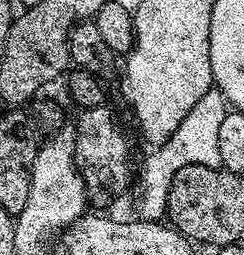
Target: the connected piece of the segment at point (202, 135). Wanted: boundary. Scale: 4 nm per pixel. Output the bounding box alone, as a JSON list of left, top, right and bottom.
[137,87,228,222]

